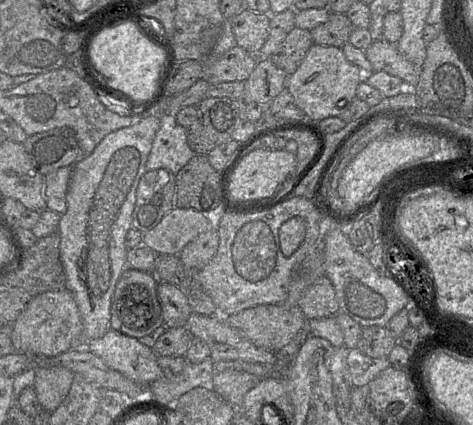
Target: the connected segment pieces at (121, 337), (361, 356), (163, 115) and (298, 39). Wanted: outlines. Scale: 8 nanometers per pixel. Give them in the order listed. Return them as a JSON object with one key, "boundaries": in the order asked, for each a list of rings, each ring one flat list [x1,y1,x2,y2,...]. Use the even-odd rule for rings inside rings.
{"boundaries":[[[109,329,101,338,90,340,85,348,142,387,164,376,152,348,116,330]],[[358,348,350,349,347,363,353,387,367,385,381,371,390,366,388,358,372,358]],[[158,112,160,113,160,128,157,131,151,151,146,161,146,171,157,169,164,169,176,175,195,155,187,142,186,130,181,126,176,118,174,112]],[[295,27,269,59,287,75,291,75,297,70,313,44,310,30]]]}

